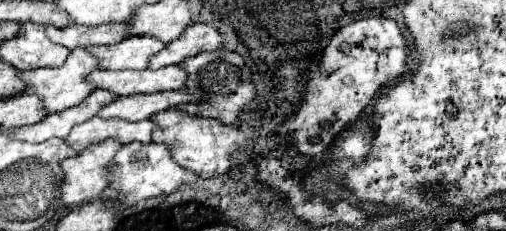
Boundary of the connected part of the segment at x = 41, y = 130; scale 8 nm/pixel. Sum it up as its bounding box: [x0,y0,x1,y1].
[16,90,118,142]

